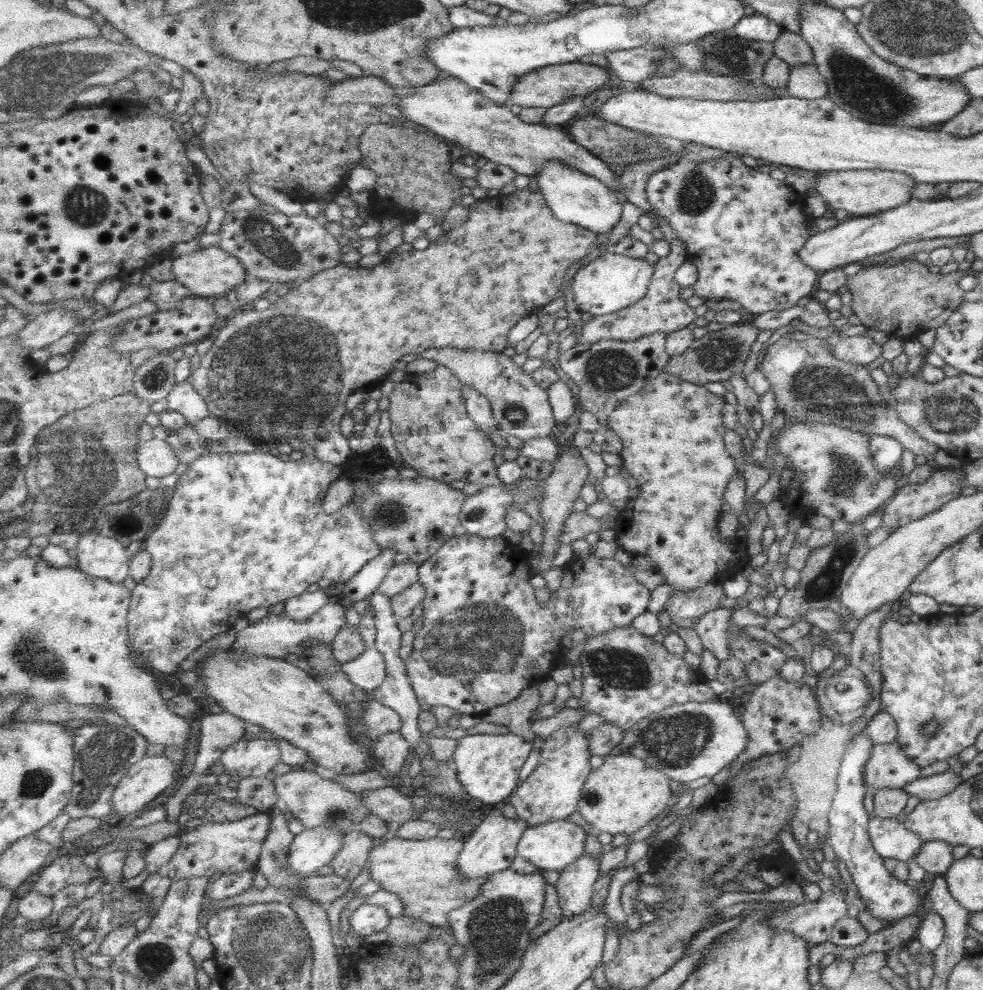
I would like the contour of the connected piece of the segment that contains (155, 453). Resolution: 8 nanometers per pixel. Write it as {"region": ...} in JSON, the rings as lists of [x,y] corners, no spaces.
{"region":[[[153,437],[149,440],[139,440],[138,464],[147,476],[169,476],[177,470],[179,462],[173,446],[166,439]]]}

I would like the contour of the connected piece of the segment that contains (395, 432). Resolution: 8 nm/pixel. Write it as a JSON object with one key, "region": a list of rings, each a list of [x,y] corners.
{"region":[[[437,364],[431,372],[415,374],[414,380],[415,383],[395,383],[388,410],[391,435],[403,462],[419,475],[444,483],[468,480],[481,486],[499,486],[502,480],[498,477],[498,467],[494,462],[499,447],[491,440],[490,435],[479,430],[477,423],[469,417],[466,400],[462,396],[464,383],[447,365],[441,364]]]}

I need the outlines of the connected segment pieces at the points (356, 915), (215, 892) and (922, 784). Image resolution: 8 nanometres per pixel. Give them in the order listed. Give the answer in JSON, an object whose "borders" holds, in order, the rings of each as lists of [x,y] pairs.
{"borders":[[[[363,903],[357,907],[349,917],[350,928],[361,935],[373,934],[373,932],[385,931],[391,924],[392,916],[387,909],[369,903]]],[[[258,864],[238,873],[225,873],[218,880],[210,882],[206,895],[211,899],[225,900],[243,894],[255,884],[255,871]]],[[[945,768],[939,774],[918,777],[910,784],[905,785],[903,790],[907,793],[907,796],[912,795],[920,800],[936,800],[953,791],[961,782],[957,773]]]]}

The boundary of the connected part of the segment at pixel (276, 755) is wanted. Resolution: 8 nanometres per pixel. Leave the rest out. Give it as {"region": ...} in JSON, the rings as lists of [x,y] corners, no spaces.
{"region":[[[243,738],[229,746],[218,762],[228,775],[265,777],[275,765],[282,762],[282,754],[276,740]]]}

